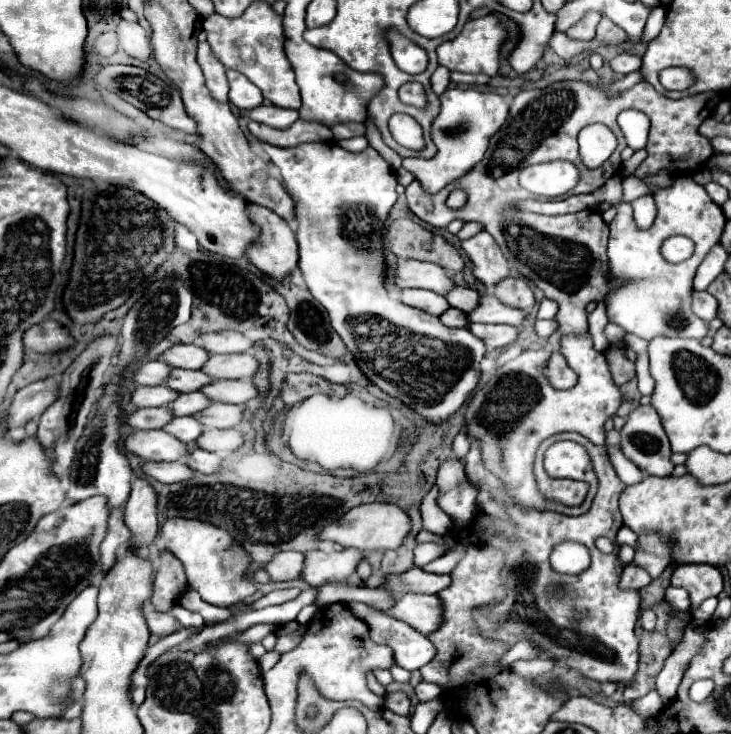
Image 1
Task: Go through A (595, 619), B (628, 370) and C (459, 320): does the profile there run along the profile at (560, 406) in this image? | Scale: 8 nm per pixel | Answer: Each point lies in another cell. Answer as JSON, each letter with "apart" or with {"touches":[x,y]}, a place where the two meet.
{"A":{"touches":[514,499]},"B":{"touches":[609,370]},"C":"apart"}

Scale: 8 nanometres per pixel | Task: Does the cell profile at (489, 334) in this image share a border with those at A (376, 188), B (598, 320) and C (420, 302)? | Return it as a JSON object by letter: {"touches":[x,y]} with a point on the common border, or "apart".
{"A":{"touches":[475,336]},"B":"apart","C":"apart"}

